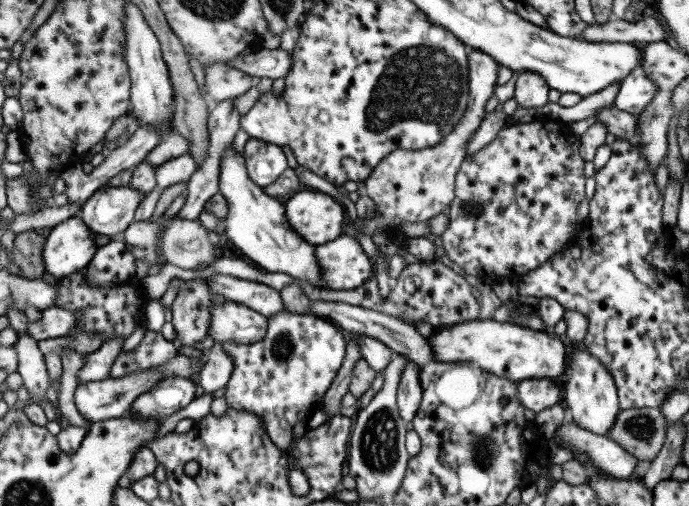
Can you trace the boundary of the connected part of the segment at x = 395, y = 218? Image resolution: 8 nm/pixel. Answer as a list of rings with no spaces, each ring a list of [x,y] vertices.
[[[468,49],[469,60],[469,99],[460,122],[454,127],[448,136],[442,139],[436,146],[429,146],[422,150],[402,150],[401,148],[391,152],[381,160],[381,163],[372,171],[372,174],[361,183],[363,193],[368,195],[377,206],[377,216],[374,218],[359,218],[356,222],[348,220],[348,225],[343,228],[348,235],[357,239],[357,232],[364,234],[372,234],[376,231],[382,231],[389,240],[395,235],[396,231],[401,231],[402,222],[427,222],[428,219],[433,219],[438,213],[445,212],[449,207],[450,202],[454,200],[455,176],[459,171],[464,159],[468,156],[466,145],[470,140],[472,133],[480,126],[480,122],[485,117],[484,106],[490,98],[495,97],[494,89],[497,86],[496,78],[499,64],[484,52],[474,49]]]

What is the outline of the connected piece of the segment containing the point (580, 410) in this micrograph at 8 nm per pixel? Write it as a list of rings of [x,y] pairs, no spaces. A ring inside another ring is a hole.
[[[568,342],[568,350],[570,355],[564,377],[563,398],[563,405],[568,411],[568,418],[584,430],[589,430],[600,436],[608,436],[621,410],[613,376],[580,342]]]

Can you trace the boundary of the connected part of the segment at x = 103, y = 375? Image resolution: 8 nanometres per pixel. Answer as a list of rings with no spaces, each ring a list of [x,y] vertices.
[[[116,337],[103,344],[95,351],[84,355],[84,366],[78,372],[78,381],[81,384],[98,382],[108,379],[111,375],[111,368],[122,351],[124,338]]]

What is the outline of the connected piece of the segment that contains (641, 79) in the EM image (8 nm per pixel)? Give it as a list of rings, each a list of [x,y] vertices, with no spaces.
[[[637,66],[620,83],[613,105],[618,110],[630,114],[640,114],[655,99],[658,92],[658,87],[646,76],[640,66]]]

